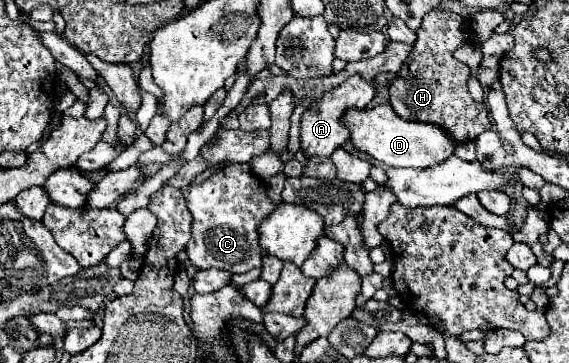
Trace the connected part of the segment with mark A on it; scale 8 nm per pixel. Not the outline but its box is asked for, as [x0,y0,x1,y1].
[300,76,376,158]

